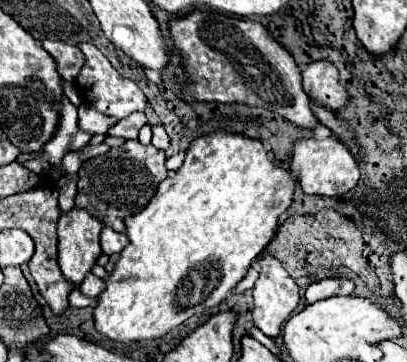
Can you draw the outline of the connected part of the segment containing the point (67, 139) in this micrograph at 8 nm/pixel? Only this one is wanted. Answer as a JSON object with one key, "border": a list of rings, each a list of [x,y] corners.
{"border":[[[63,96],[63,102],[59,104],[59,130],[55,130],[55,138],[43,146],[51,166],[57,166],[67,152],[87,146],[89,140],[91,134],[77,128],[77,108]]]}

